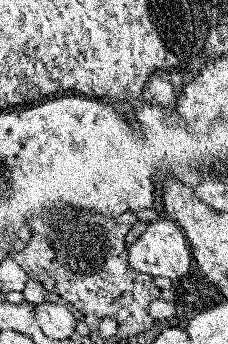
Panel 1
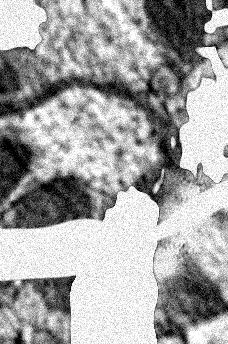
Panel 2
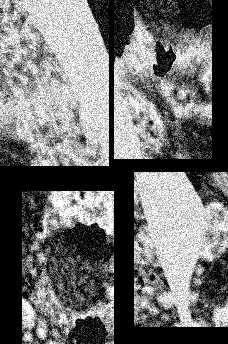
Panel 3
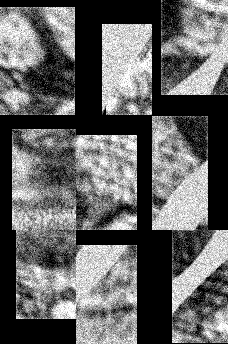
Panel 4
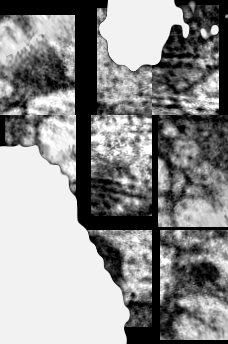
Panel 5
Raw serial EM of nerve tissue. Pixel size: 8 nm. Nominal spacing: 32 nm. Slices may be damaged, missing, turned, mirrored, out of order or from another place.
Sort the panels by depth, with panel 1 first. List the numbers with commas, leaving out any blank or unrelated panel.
1, 3, 2, 5, 4

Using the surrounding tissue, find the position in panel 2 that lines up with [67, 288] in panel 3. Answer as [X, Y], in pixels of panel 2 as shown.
[59, 290]

